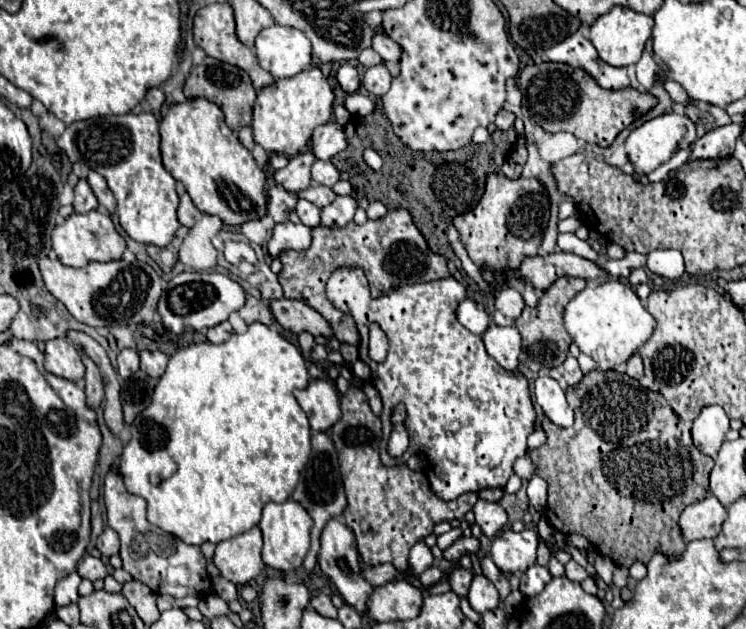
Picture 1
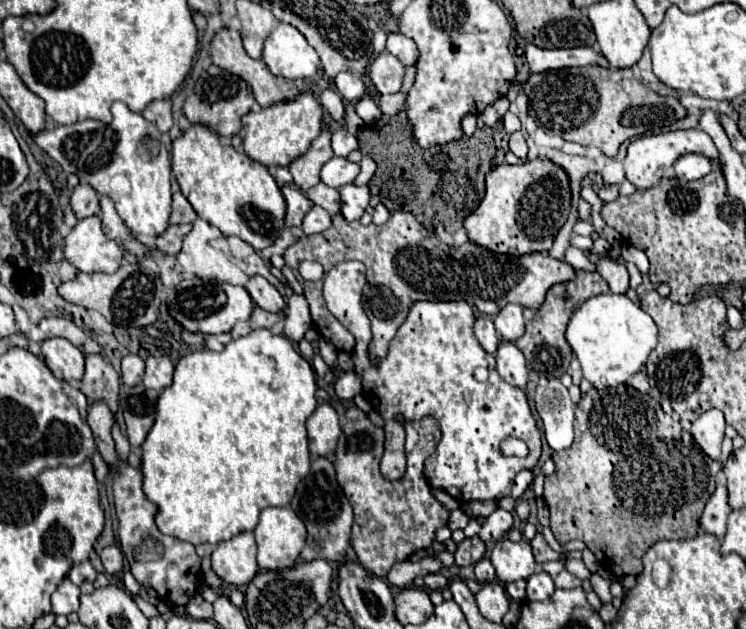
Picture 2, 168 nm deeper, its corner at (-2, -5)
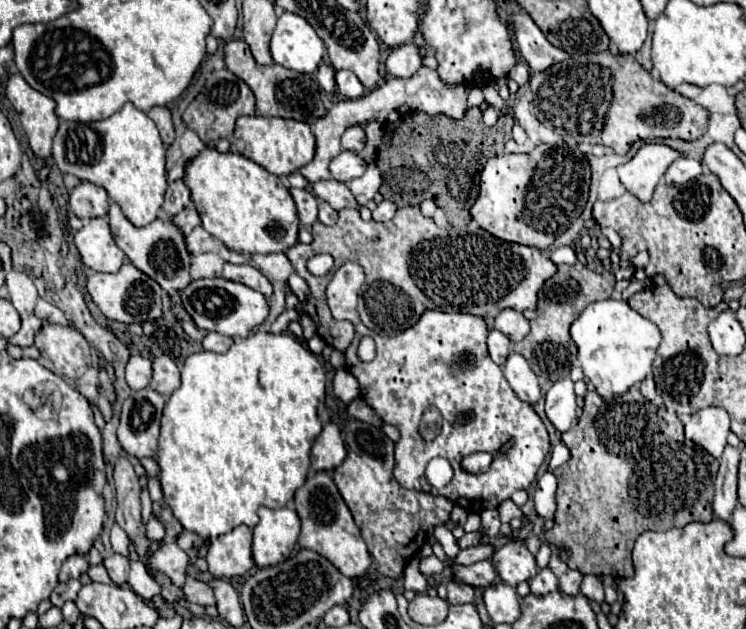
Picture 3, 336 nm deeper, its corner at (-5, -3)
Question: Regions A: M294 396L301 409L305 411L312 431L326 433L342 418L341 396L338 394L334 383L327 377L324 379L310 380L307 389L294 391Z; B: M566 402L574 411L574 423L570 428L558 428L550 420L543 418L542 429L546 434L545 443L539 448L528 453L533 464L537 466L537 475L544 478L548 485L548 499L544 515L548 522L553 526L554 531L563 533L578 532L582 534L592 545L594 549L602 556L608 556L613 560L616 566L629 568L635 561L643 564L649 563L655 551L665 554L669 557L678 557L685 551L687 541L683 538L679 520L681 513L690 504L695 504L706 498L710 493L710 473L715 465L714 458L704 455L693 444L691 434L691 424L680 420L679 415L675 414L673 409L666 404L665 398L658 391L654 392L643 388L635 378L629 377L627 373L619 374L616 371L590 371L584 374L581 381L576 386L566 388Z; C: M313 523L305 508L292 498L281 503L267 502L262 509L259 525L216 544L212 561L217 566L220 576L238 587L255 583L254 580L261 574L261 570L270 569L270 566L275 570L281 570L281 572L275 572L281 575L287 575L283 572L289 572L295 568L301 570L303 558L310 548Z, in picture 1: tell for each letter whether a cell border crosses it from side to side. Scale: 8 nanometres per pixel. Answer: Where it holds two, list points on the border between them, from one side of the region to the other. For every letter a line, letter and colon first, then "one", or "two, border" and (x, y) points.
A: one
B: one
C: two, border (258, 525), (262, 536), (260, 557), (266, 567)

